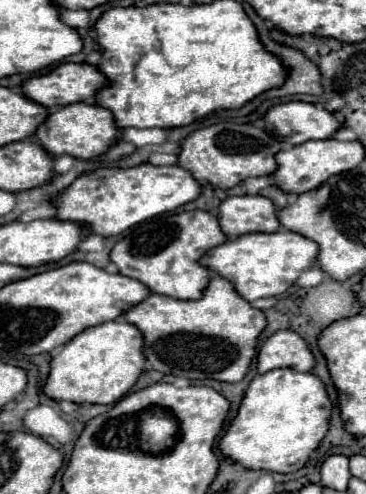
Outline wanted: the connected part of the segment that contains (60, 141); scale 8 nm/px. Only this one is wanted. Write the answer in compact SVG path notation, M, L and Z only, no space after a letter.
M78 102L52 112L46 118L46 122L38 128L36 138L52 156L70 154L80 160L90 160L90 158L102 156L110 146L114 146L120 140L120 132L122 130L116 126L116 120L108 108Z

